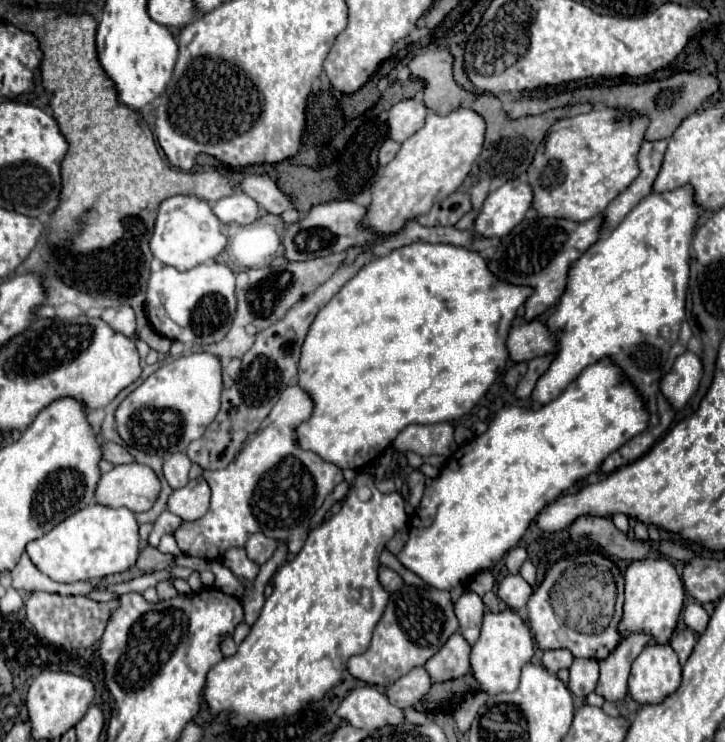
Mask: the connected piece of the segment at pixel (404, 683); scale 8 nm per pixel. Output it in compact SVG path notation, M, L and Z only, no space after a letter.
M423 666L409 670L397 682L387 688L387 698L397 708L407 708L417 704L431 688L431 678Z

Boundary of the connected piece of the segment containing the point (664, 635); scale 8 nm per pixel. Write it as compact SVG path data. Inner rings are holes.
M667 558L633 560L625 570L625 612L619 626L621 634L629 636L631 632L647 632L653 636L653 642L669 642L683 608L683 598L683 582Z

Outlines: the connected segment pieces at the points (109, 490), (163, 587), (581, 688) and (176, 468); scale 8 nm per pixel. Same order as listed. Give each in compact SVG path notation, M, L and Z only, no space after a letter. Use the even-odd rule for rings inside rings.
M131 462L115 466L101 476L95 498L111 508L129 508L131 512L147 512L161 492L161 482L153 468Z
M171 580L159 582L159 584L157 584L157 592L159 592L159 598L161 598L161 600L165 600L165 598L175 598L175 596L179 594L179 592L175 590L175 586L173 586Z
M575 658L571 668L571 680L569 680L569 690L585 700L587 694L591 694L599 682L599 662L591 658Z
M185 452L171 454L165 464L163 464L163 474L171 488L183 488L189 482L189 470L191 470L191 460Z

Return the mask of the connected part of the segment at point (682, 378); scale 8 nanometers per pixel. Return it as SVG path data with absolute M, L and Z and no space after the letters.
M687 350L675 360L671 372L661 380L661 392L669 398L675 410L683 408L687 400L693 396L693 392L699 386L701 374L703 374L703 366L695 352Z

